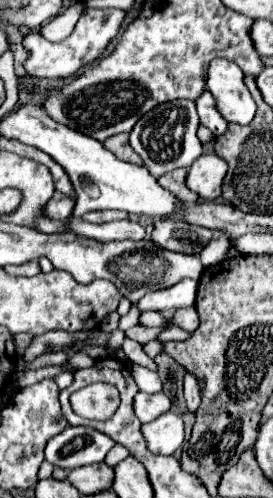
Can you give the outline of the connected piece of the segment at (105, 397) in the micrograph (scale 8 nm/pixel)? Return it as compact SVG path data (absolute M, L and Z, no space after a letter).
M92 384L70 396L74 412L90 420L106 420L118 408L118 390L110 384Z

